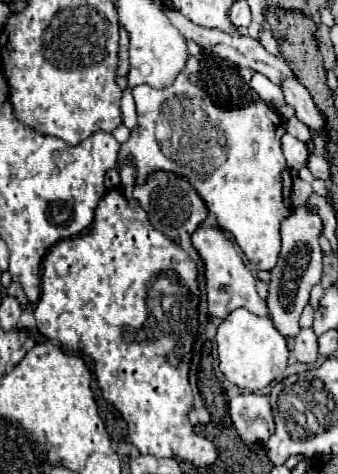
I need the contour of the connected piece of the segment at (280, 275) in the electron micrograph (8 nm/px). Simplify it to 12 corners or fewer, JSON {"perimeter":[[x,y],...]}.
{"perimeter":[[306,206],[282,220],[268,310],[286,338],[300,332],[322,276],[322,220]]}

